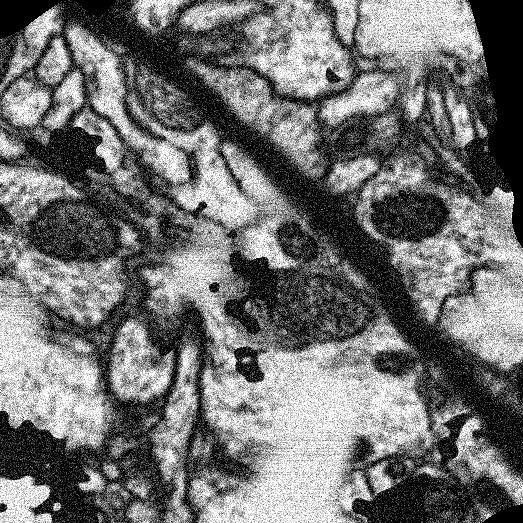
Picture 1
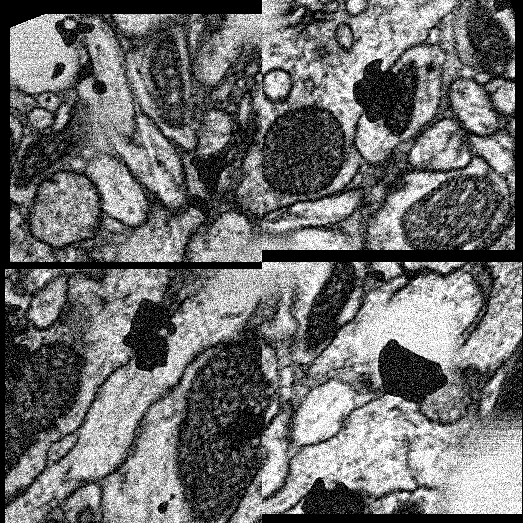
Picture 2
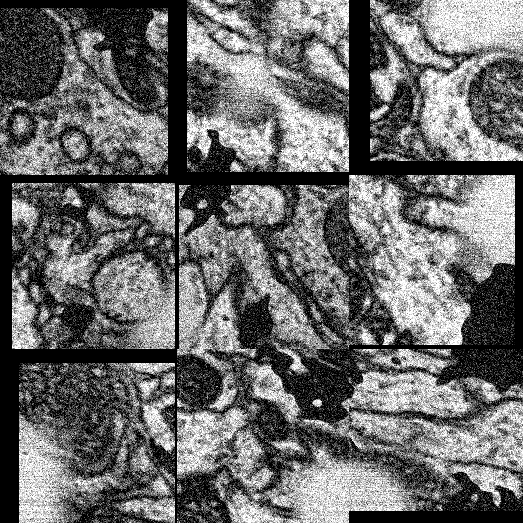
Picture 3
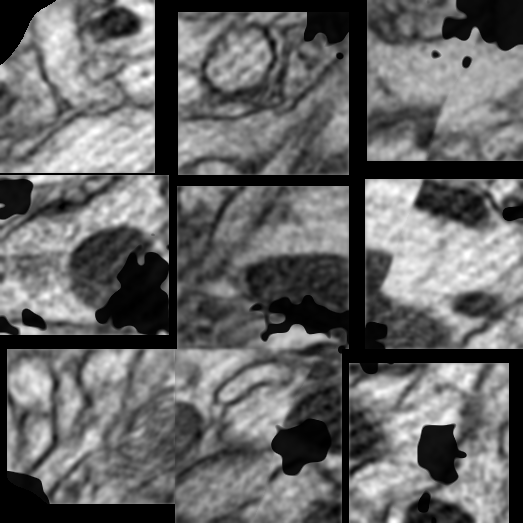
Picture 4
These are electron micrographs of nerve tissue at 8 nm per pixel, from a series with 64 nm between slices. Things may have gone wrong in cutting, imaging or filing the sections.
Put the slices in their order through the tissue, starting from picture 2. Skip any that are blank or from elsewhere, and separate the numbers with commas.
2, 3, 4, 1

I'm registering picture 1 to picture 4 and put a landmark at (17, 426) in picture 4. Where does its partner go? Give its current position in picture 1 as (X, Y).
(31, 58)

